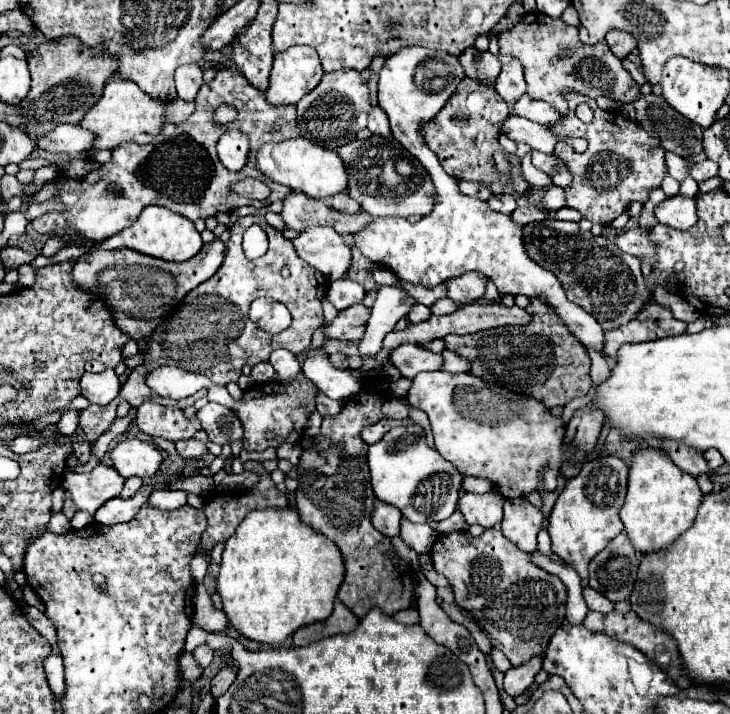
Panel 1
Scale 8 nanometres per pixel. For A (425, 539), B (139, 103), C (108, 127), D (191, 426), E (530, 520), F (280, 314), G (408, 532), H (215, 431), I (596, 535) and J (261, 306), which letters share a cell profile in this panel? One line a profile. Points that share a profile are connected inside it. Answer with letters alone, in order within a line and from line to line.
A G
B C
D
E
F J
H
I

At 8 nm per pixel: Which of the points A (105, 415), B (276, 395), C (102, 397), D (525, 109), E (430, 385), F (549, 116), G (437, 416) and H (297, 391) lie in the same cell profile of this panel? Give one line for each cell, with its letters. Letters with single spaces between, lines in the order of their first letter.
A
B H
C
D F
E G

